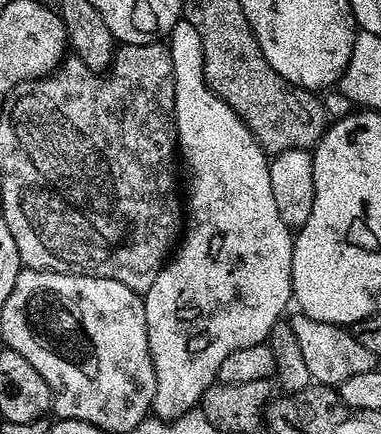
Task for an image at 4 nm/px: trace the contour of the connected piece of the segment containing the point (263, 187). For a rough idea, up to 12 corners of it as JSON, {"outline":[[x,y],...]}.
{"outline":[[168,35],[190,173],[144,295],[155,418],[195,409],[292,302],[268,154]]}

